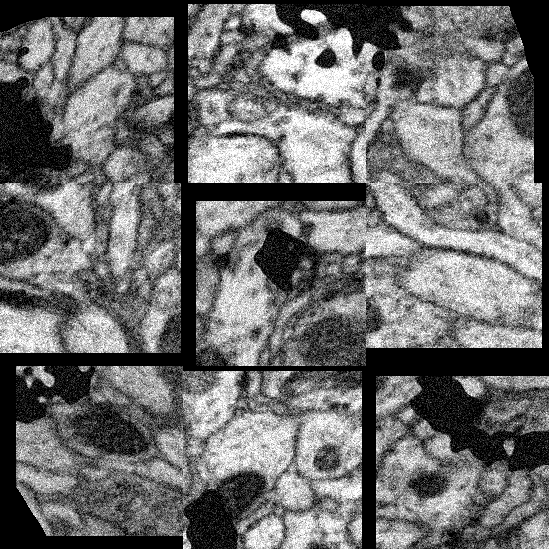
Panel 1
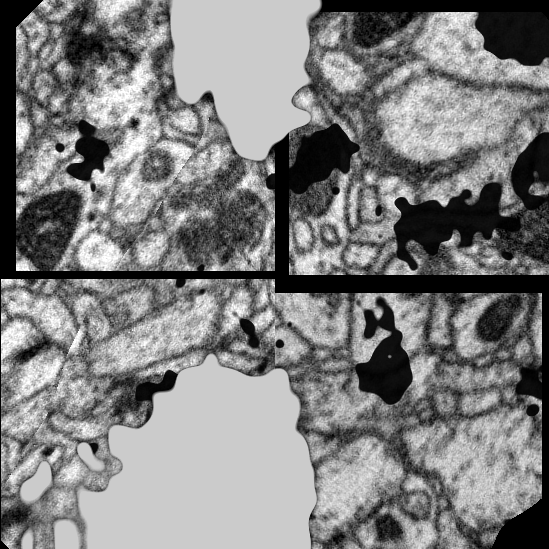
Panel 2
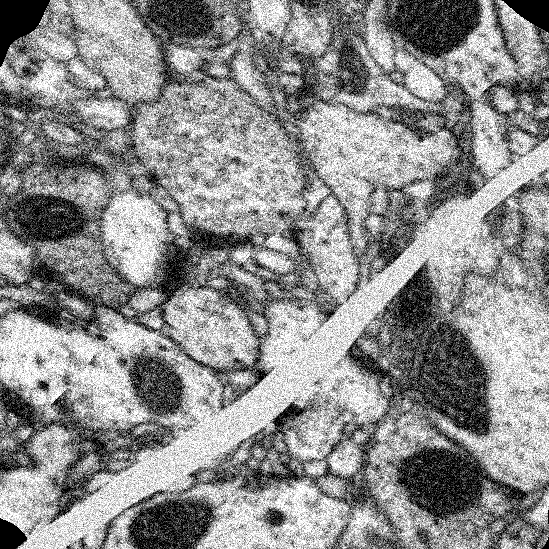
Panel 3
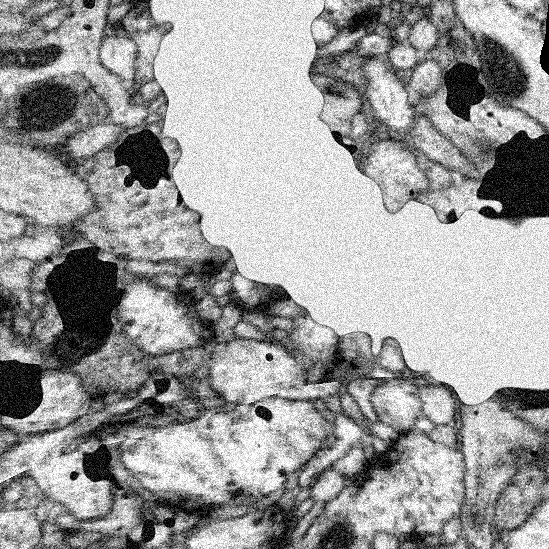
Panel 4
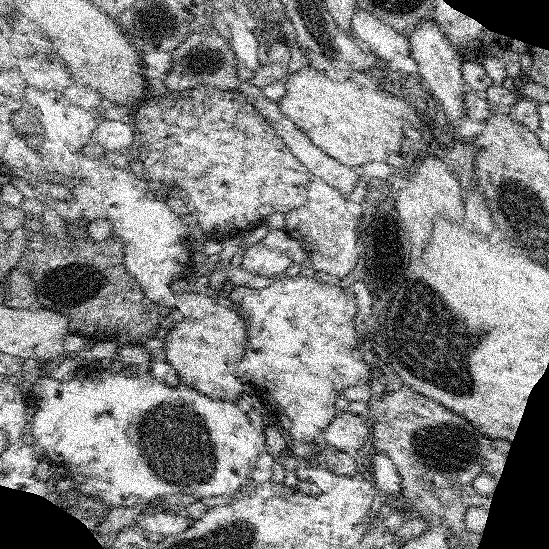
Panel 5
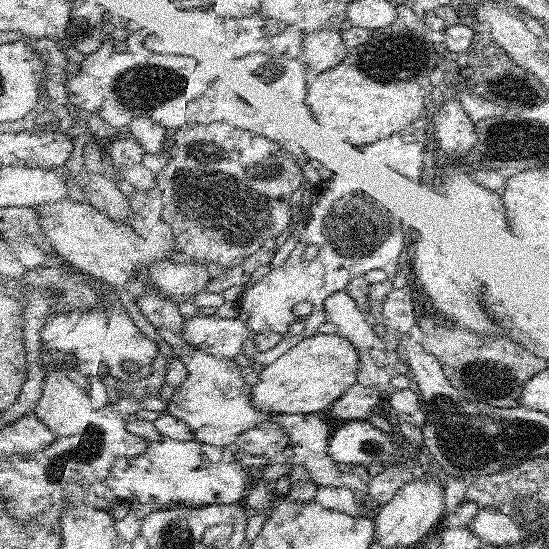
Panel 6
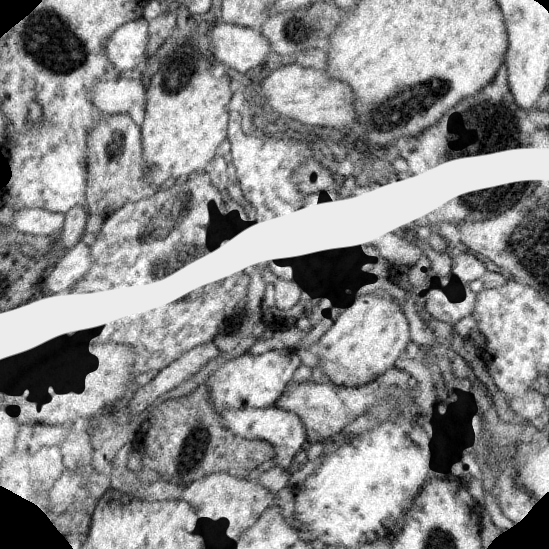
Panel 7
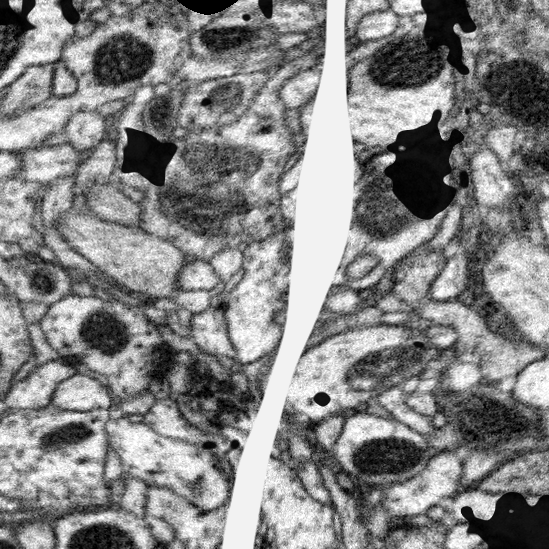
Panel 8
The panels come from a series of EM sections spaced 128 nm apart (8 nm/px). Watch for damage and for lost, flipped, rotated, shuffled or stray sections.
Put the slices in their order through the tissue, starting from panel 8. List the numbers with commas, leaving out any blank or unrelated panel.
8, 2, 6, 1, 7, 4, 3, 5

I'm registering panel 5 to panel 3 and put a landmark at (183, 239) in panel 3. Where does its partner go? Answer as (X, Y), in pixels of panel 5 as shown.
(200, 238)

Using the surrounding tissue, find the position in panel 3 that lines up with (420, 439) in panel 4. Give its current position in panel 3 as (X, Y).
(310, 481)

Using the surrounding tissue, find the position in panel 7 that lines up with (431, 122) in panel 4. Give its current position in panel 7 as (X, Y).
(263, 27)

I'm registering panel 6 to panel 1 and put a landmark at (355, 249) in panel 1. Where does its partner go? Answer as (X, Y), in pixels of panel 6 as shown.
(191, 316)

